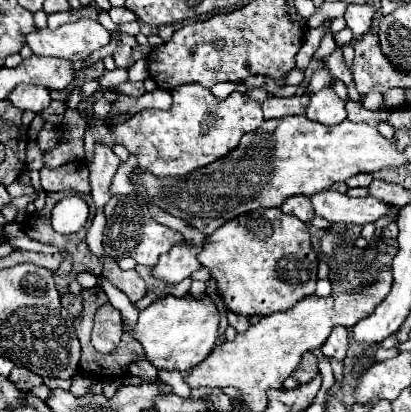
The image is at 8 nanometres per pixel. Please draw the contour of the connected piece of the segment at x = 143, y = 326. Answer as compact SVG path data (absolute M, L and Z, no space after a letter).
M204 292L202 300L192 296L170 296L168 300L170 302L164 302L160 298L140 312L136 324L136 340L140 340L146 350L148 362L152 362L156 368L188 372L190 368L200 364L216 346L220 314L208 292Z

